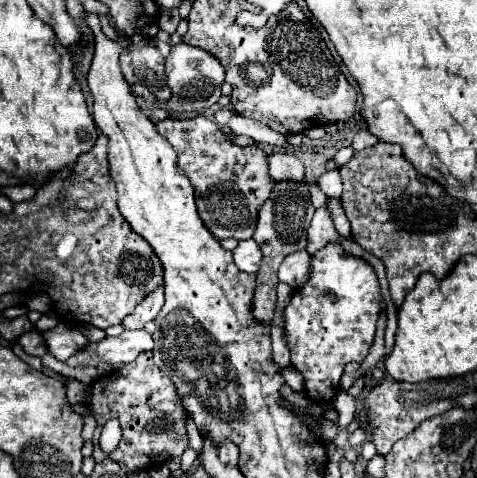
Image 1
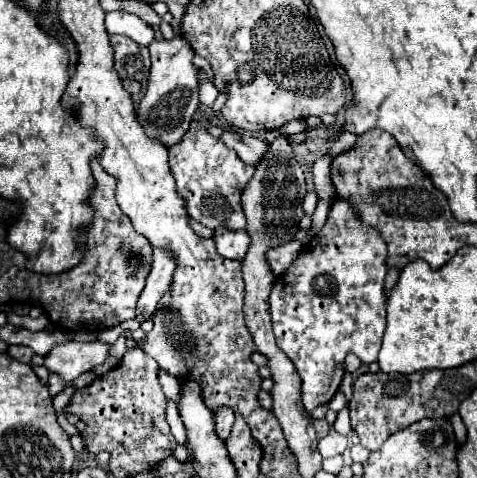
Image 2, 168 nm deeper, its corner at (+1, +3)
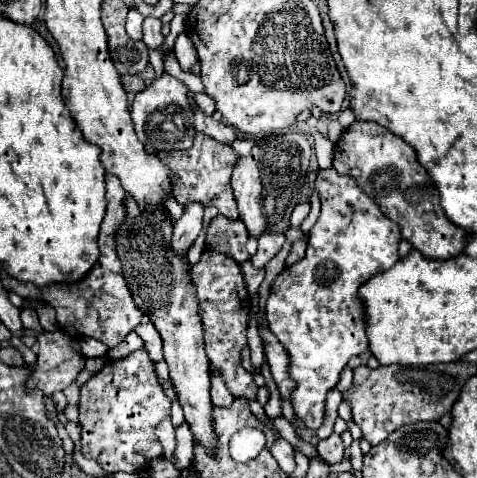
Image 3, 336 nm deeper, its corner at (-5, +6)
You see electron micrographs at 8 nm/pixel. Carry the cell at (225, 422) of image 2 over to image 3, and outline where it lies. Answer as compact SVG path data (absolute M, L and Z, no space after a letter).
M217 372L211 374L211 400L213 400L213 406L231 406L231 402L235 400Z

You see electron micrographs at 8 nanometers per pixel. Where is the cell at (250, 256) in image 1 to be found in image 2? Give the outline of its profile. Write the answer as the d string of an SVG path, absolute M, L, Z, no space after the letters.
M221 227L221 229L215 229L213 241L221 257L241 261L241 257L245 257L245 249L249 247L249 233L245 229L233 231L233 229Z

